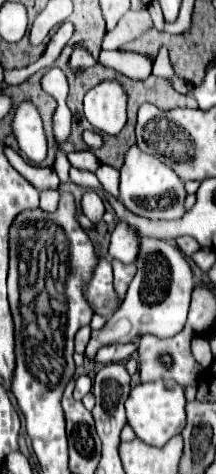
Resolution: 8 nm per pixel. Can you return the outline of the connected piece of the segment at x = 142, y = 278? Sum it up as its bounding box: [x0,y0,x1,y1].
[86,235,196,361]

